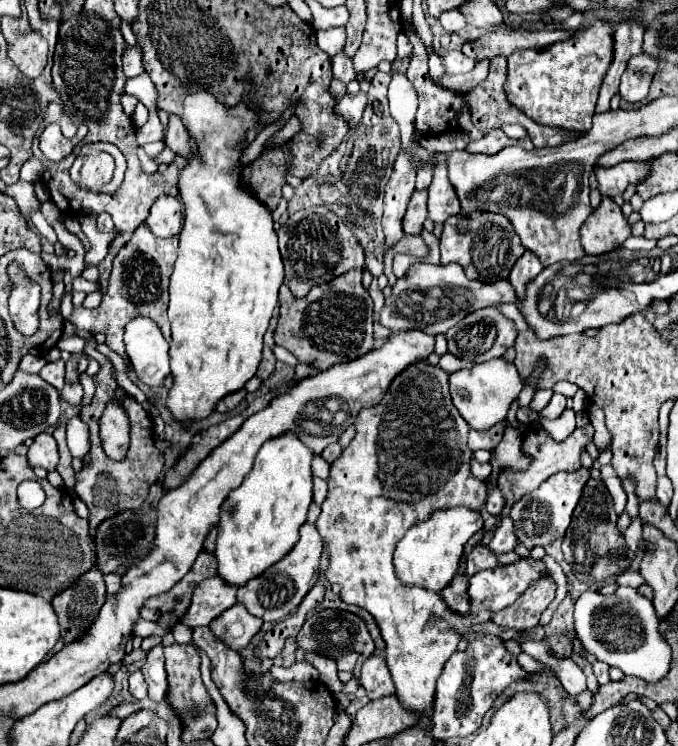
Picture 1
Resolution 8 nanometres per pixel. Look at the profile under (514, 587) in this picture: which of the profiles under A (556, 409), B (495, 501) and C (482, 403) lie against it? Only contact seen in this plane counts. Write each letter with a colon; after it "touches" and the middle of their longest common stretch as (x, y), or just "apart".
A: apart
B: apart
C: apart

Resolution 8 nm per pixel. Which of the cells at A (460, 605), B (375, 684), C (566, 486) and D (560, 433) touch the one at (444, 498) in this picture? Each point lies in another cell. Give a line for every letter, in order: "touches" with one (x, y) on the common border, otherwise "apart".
A: touches (448, 608)
B: touches (390, 675)
C: apart
D: apart

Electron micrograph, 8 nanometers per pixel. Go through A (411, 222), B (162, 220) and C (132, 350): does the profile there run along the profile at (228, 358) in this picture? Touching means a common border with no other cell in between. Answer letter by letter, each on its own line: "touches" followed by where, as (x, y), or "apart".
A: apart
B: touches (182, 216)
C: touches (168, 358)

